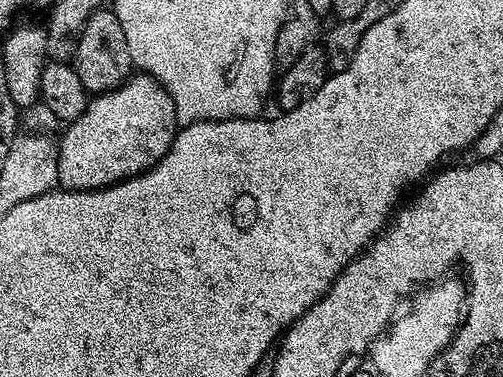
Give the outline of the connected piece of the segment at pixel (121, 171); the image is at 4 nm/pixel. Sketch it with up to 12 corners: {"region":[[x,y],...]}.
{"region":[[145,74],[99,92],[58,145],[58,184],[149,172],[180,125]]}

